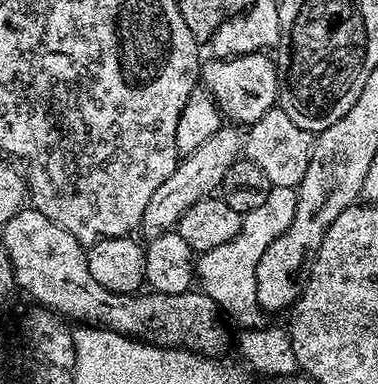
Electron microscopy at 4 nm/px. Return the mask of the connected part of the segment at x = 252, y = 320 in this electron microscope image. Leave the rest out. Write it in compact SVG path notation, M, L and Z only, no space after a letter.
M272 187L261 206L243 214L243 225L233 239L222 246L213 246L213 250L198 253L195 262L195 278L198 287L209 298L213 298L213 302L217 302L217 306L228 317L231 315L240 324L240 329L268 327L269 320L266 320L268 317L260 314L261 309L257 298L259 263L265 250L269 250L274 240L281 234L285 234L285 230L289 230L297 210L295 193L295 188Z

